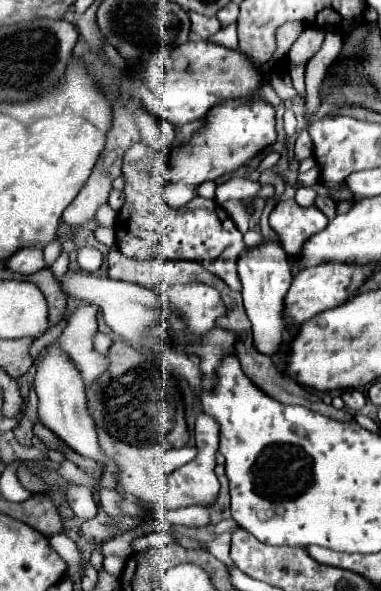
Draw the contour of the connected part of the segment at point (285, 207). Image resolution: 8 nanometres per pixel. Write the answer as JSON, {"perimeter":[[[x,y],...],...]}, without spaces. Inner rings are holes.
{"perimeter":[[[281,200],[269,216],[269,226],[277,234],[287,256],[297,256],[301,244],[325,230],[329,220],[319,208],[301,208],[295,200]]]}

